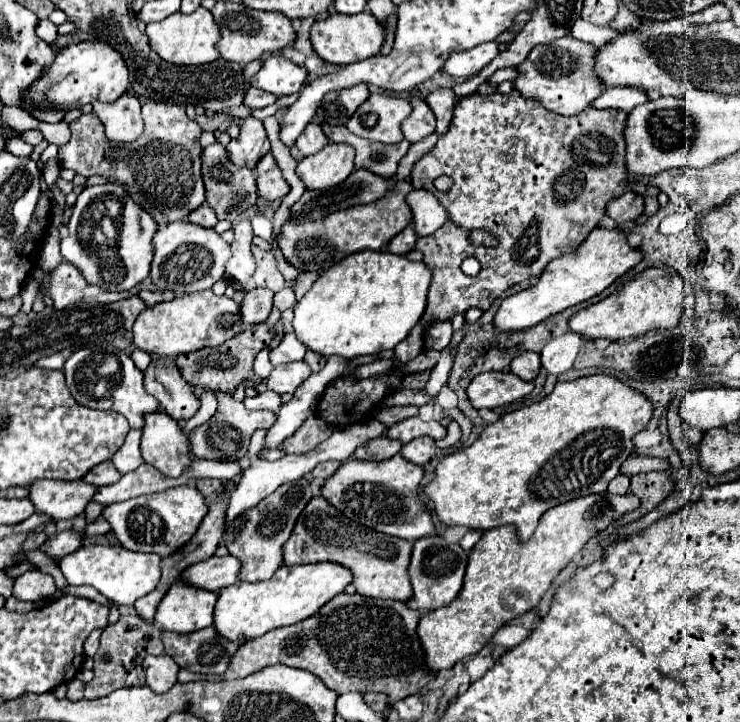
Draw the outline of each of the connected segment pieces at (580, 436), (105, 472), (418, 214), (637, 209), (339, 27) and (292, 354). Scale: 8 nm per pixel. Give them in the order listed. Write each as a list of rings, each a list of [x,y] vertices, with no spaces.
[[[597,374],[597,376],[585,376],[585,378],[577,378],[577,380],[571,380],[571,382],[557,382],[553,392],[549,396],[545,396],[541,402],[535,402],[531,406],[523,406],[519,410],[513,410],[505,416],[501,416],[495,424],[487,424],[485,430],[481,432],[481,436],[469,446],[469,448],[463,448],[455,454],[449,454],[445,456],[443,462],[439,462],[437,466],[437,478],[425,486],[425,494],[433,500],[435,504],[435,512],[439,516],[439,520],[447,526],[457,526],[457,524],[463,524],[471,530],[491,530],[491,528],[497,528],[497,526],[503,526],[503,524],[515,524],[517,528],[517,534],[521,536],[521,540],[527,540],[531,538],[531,534],[535,532],[537,528],[537,520],[553,506],[557,504],[563,504],[563,502],[569,502],[573,498],[581,498],[581,496],[587,496],[587,494],[597,494],[597,492],[605,492],[607,490],[607,484],[619,474],[619,468],[621,464],[633,454],[633,436],[637,432],[641,432],[649,420],[653,416],[653,404],[651,400],[647,400],[641,392],[637,392],[635,388],[629,388],[625,386],[619,378],[615,376],[609,376],[609,374]]]
[[[101,462],[101,466],[95,466],[93,470],[89,470],[89,474],[83,480],[93,486],[109,486],[109,484],[115,484],[119,478],[121,474],[115,470],[113,462]]]
[[[413,190],[407,196],[407,204],[413,210],[413,230],[419,236],[429,236],[433,234],[437,228],[441,228],[447,222],[447,212],[445,208],[437,202],[437,198],[433,194],[429,194],[427,190]]]
[[[631,190],[625,192],[623,196],[619,196],[617,200],[609,202],[609,206],[607,206],[607,216],[611,216],[619,226],[623,222],[635,220],[641,214],[643,214],[643,196],[631,192]]]
[[[331,14],[325,20],[317,20],[311,26],[311,44],[313,50],[331,64],[347,66],[353,62],[361,62],[363,58],[373,58],[373,54],[379,54],[381,46],[385,42],[385,30],[383,26],[375,20],[373,14]]]
[[[293,332],[285,334],[281,344],[275,350],[271,350],[271,364],[279,366],[279,364],[289,364],[289,362],[303,360],[305,352],[307,352],[305,346],[297,340],[297,336]]]

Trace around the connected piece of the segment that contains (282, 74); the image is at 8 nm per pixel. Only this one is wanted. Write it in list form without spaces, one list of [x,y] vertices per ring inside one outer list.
[[[271,56],[263,62],[261,70],[253,76],[251,84],[275,96],[287,96],[299,92],[307,82],[307,70],[293,64],[285,56]]]

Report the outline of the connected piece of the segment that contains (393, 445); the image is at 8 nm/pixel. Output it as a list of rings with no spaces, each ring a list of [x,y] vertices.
[[[381,436],[381,438],[375,438],[375,440],[359,446],[355,450],[353,458],[357,458],[357,460],[387,460],[387,458],[399,454],[401,446],[403,446],[401,442],[391,440],[387,436]]]

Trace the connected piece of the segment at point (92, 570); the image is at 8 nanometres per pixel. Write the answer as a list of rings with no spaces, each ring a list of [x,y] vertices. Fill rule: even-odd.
[[[83,546],[73,554],[67,554],[65,558],[59,560],[59,568],[65,576],[65,580],[71,586],[93,586],[95,590],[99,590],[107,600],[115,602],[117,606],[133,606],[141,596],[149,594],[159,578],[161,578],[161,558],[157,554],[141,554],[141,552],[129,552],[123,546]]]

